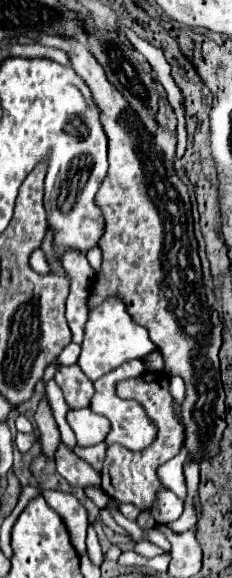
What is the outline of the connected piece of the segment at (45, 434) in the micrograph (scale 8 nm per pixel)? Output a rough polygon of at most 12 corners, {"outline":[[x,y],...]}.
{"outline":[[46,396],[34,418],[40,430],[42,454],[54,458],[60,444],[58,424]]}

